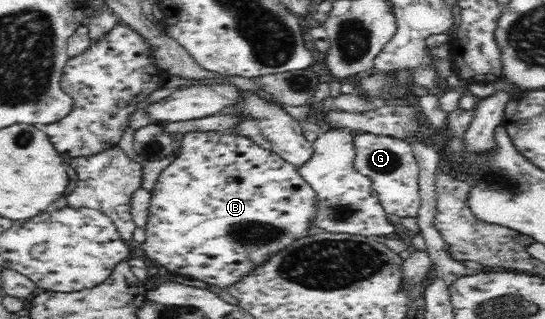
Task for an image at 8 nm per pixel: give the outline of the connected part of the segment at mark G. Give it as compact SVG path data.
M360 132L356 137L354 168L372 181L372 190L387 215L417 217L421 203L419 166L409 142L386 135Z

